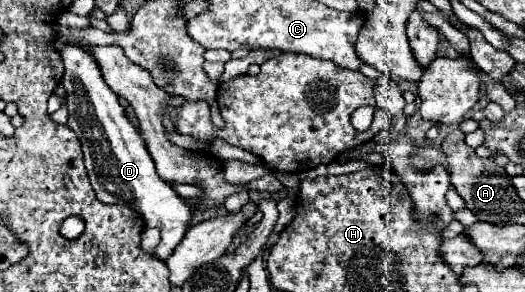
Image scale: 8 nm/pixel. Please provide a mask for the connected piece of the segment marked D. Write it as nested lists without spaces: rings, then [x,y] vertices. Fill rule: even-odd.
[[[64,46],[60,56],[66,68],[62,86],[66,88],[66,102],[70,112],[68,126],[82,142],[84,164],[96,198],[106,204],[128,206],[142,214],[146,226],[154,226],[162,232],[162,240],[154,252],[160,260],[168,260],[188,230],[188,224],[192,220],[190,206],[174,192],[168,182],[156,174],[144,140],[126,118],[124,108],[118,104],[118,96],[112,94],[110,86],[102,80],[100,68],[96,66],[92,54],[76,46]],[[148,212],[154,214],[148,218]]]

